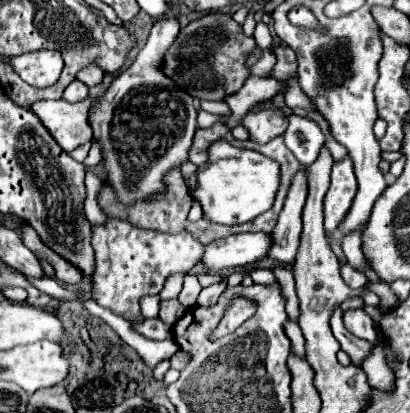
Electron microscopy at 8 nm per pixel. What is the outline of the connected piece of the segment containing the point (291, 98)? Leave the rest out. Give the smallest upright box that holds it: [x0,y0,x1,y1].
[286,76,315,110]

